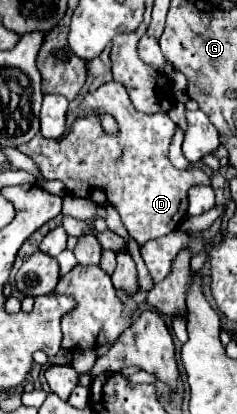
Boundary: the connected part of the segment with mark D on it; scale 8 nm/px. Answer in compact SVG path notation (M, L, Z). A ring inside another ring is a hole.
M107 82L107 84L99 86L95 92L91 92L91 112L81 114L61 140L49 140L45 136L37 134L27 144L27 148L25 148L25 144L21 144L17 150L25 152L37 164L43 178L61 180L69 194L91 200L95 204L113 206L119 212L121 222L127 228L129 236L139 246L143 246L151 238L165 236L165 234L171 234L173 230L177 230L181 220L185 220L185 216L187 216L187 190L191 186L195 186L195 184L209 186L211 184L209 176L201 168L193 166L189 170L177 170L171 164L171 160L169 160L171 134L165 130L171 130L171 134L175 130L175 124L171 122L169 116L137 112L129 100L125 88L119 82ZM103 114L115 116L115 120L117 120L117 132L115 134L107 132L101 126Z

